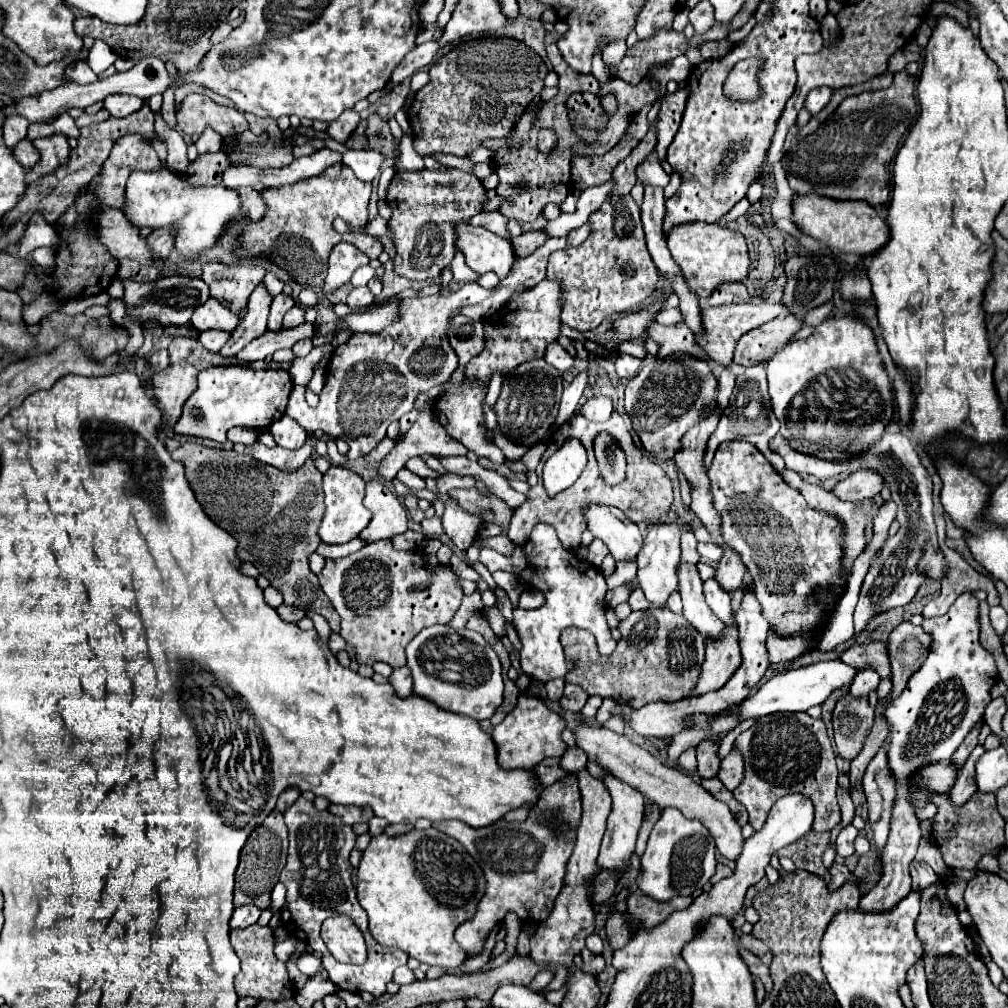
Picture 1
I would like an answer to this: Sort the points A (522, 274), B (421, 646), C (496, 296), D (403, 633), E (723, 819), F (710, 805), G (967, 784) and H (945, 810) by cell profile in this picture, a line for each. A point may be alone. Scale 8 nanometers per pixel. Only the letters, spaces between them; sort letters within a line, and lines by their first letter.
A C
B
D
E F
G
H

